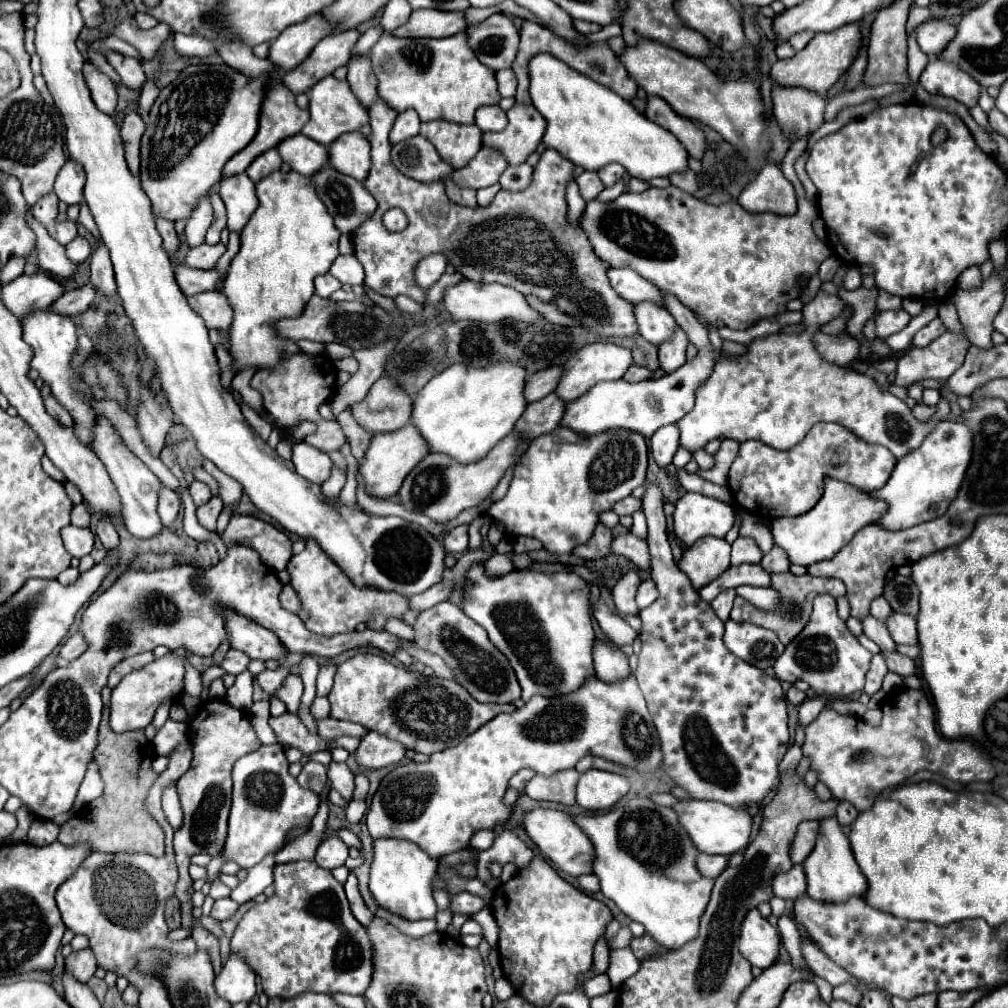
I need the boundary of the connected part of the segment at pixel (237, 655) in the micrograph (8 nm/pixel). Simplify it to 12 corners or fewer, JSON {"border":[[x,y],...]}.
{"border":[[229,650],[223,668],[227,674],[247,670],[251,658],[245,652]]}

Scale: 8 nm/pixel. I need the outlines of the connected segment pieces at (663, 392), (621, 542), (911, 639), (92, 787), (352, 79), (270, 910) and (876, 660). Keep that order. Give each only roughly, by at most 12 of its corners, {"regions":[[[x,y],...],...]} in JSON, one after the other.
{"regions":[[[675,296],[665,308],[695,360],[645,382],[595,384],[565,404],[563,428],[625,428],[649,440],[693,408],[717,350]],[[631,532],[617,534],[613,554],[627,556],[651,572],[647,542]],[[891,614],[887,628],[895,644],[917,646],[917,620]],[[95,760],[87,767],[73,810],[104,792]],[[369,54],[351,56],[347,82],[361,104],[377,98]],[[315,862],[275,866],[275,892],[231,950],[267,996],[363,994],[367,928]],[[875,654],[867,672],[865,694],[873,696],[887,674],[881,654]]]}

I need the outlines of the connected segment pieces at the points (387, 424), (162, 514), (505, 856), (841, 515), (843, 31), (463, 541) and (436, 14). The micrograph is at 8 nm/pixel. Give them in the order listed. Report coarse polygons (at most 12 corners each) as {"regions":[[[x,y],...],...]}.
{"regions":[[[379,378],[351,406],[369,434],[409,424],[411,398],[391,378]],[[161,486],[159,518],[171,526],[179,514],[181,500],[175,490]],[[511,830],[479,852],[477,878],[491,878],[489,862],[529,864],[533,852]],[[839,480],[801,516],[771,522],[791,564],[833,558],[885,512]],[[859,24],[815,34],[769,78],[825,94],[851,66]],[[457,526],[443,538],[449,554],[467,550],[467,526]],[[415,10],[389,32],[447,38],[467,28],[463,12]]]}

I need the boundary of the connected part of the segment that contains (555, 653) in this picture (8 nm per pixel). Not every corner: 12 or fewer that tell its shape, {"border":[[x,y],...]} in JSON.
{"border":[[467,572],[463,612],[533,694],[593,676],[575,572]]}

